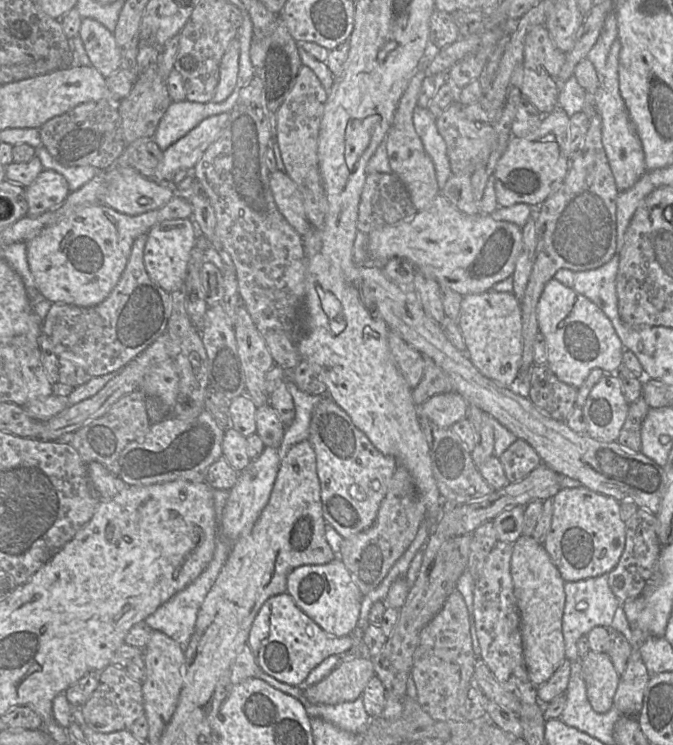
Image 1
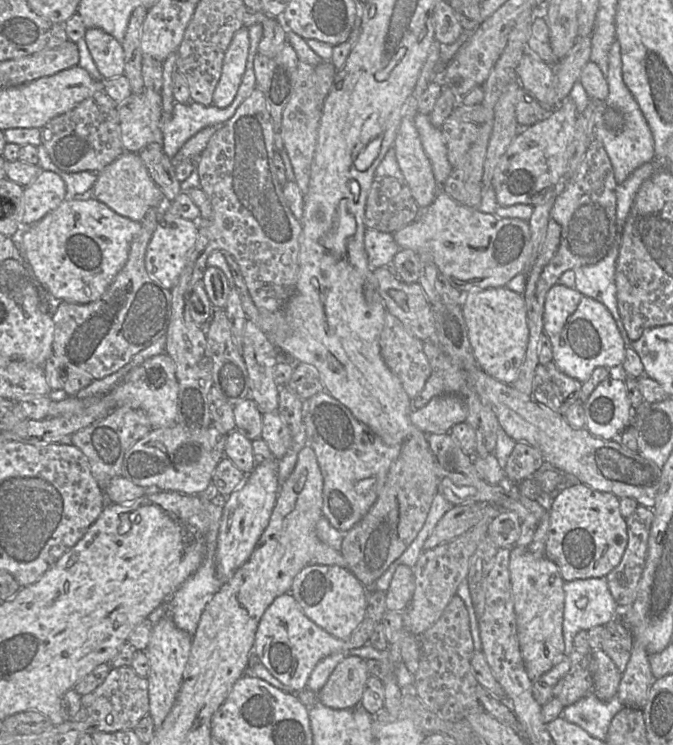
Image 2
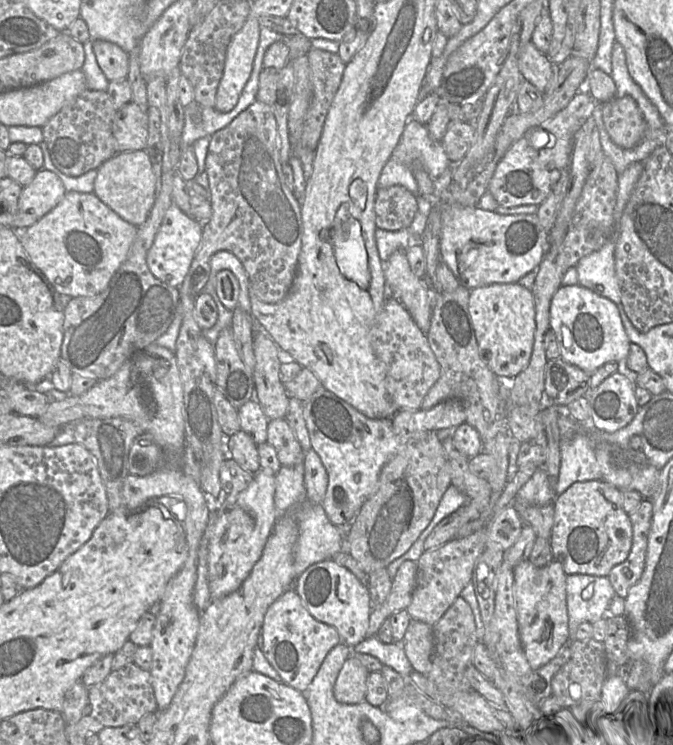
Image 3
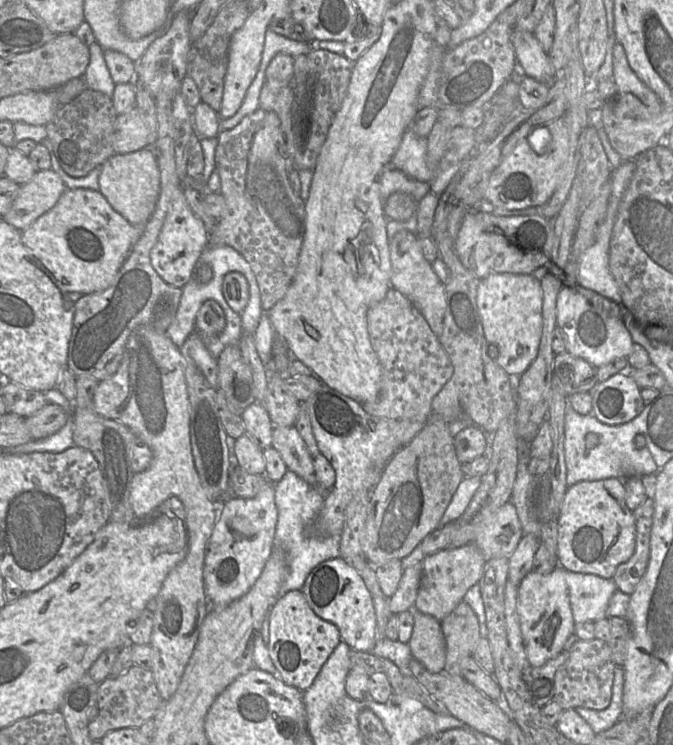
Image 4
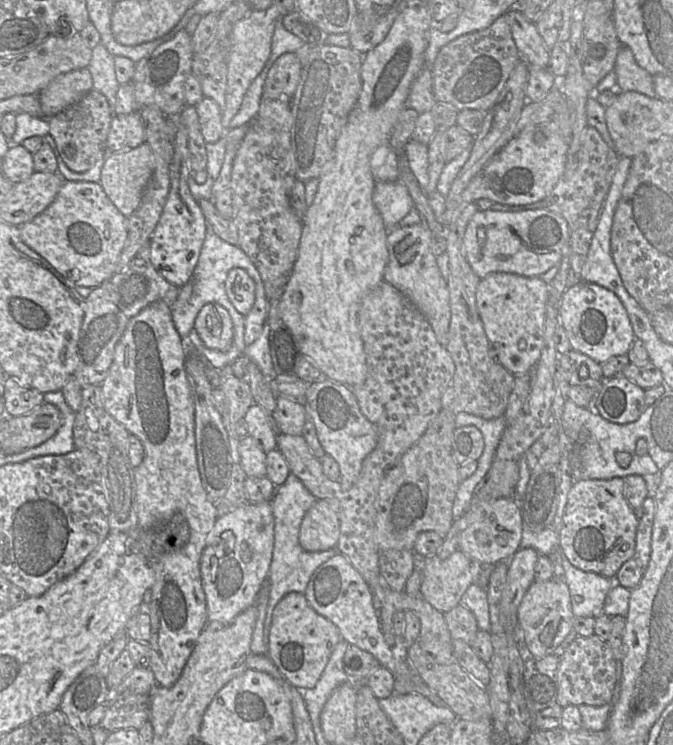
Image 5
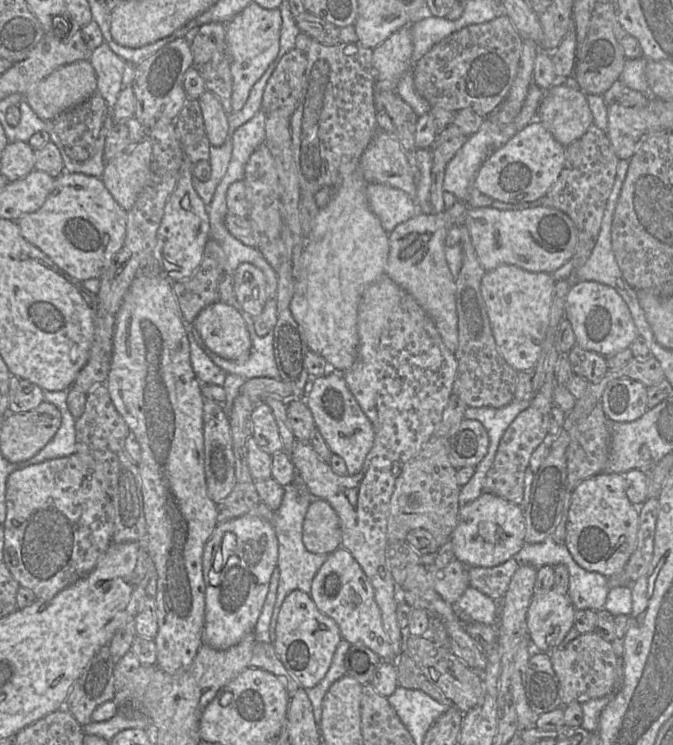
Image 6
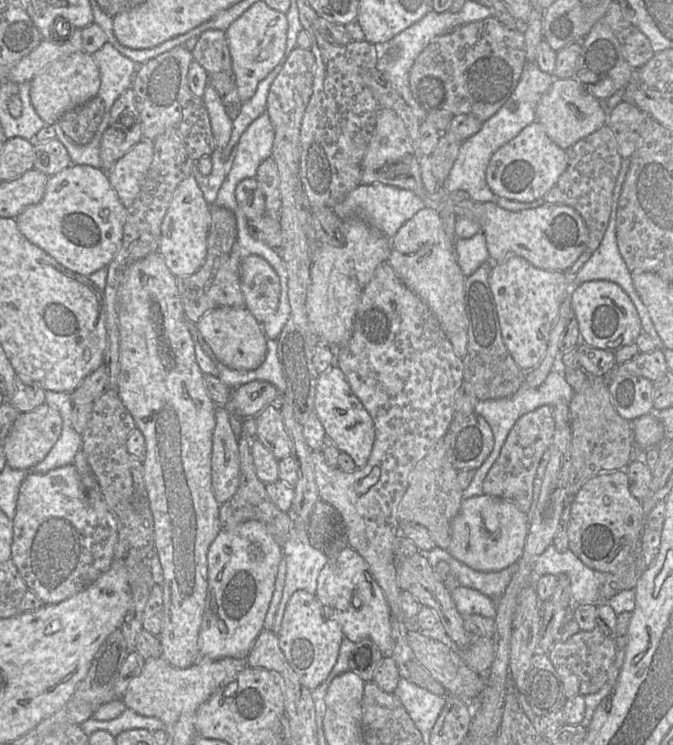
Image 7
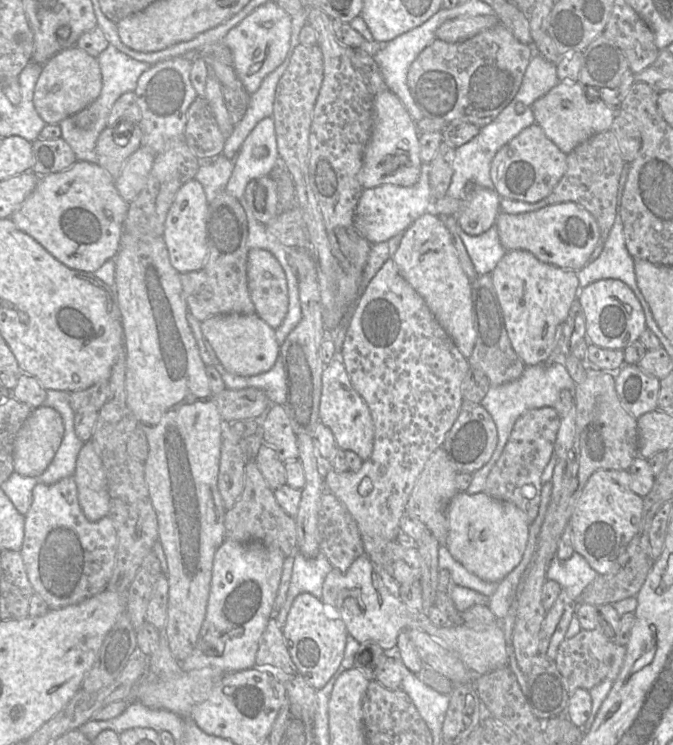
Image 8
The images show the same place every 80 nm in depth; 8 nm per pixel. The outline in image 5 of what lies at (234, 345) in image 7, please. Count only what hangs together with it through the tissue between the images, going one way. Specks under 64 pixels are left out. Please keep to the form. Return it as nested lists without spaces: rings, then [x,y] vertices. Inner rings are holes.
[[[208,303],[199,311],[194,328],[205,346],[225,351],[233,342],[233,322],[229,312],[218,303]]]

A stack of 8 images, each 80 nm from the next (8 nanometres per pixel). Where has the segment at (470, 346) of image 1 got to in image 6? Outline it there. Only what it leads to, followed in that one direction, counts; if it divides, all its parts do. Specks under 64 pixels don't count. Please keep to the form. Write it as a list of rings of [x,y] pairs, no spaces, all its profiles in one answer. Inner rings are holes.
[[[509,264],[486,272],[482,278],[481,294],[497,347],[505,361],[518,372],[532,369],[541,355],[555,284],[549,273],[530,272]]]

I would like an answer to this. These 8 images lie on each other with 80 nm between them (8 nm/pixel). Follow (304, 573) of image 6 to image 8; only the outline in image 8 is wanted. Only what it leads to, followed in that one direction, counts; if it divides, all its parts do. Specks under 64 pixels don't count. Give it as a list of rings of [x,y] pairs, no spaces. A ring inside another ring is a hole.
[[[296,551],[293,556],[294,564],[287,597],[281,609],[274,615],[278,625],[282,628],[294,599],[301,593],[310,593],[321,599],[324,580],[334,569],[323,553],[319,553],[315,558],[307,558]]]

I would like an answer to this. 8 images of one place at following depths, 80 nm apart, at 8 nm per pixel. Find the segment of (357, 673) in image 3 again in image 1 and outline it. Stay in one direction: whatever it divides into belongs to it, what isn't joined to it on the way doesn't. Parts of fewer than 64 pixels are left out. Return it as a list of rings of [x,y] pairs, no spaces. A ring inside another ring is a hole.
[[[352,657],[341,661],[322,681],[303,687],[304,697],[314,704],[334,705],[351,702],[359,698],[369,680],[375,676],[372,659],[370,657]]]

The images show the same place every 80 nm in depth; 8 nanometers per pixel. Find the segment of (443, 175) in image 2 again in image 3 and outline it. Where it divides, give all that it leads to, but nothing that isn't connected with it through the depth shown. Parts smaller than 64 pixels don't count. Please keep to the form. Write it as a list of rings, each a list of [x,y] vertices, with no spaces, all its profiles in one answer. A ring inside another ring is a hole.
[[[412,118],[407,121],[391,158],[409,168],[421,167],[432,179],[436,179],[452,166],[442,141],[431,139],[427,125]]]

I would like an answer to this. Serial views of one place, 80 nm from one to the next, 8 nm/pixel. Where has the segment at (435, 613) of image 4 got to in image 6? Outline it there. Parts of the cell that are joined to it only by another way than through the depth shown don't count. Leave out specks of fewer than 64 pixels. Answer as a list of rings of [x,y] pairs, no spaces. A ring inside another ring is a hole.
[[[456,558],[444,568],[436,568],[434,564],[427,568],[435,591],[451,605],[455,604],[469,587],[468,566]]]

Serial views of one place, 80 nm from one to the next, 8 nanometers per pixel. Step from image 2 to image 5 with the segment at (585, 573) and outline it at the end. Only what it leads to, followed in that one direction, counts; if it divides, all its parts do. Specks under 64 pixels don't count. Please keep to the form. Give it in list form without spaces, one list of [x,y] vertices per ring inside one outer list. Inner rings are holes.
[[[583,479],[574,481],[569,493],[559,548],[576,568],[615,579],[621,566],[635,551],[638,521],[624,496],[623,479]]]

